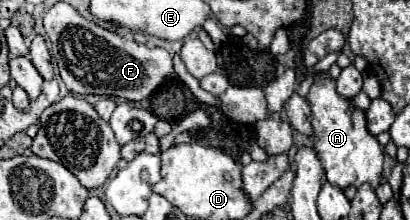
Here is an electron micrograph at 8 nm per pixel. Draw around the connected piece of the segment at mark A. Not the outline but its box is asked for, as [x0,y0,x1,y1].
[306,72,384,190]

